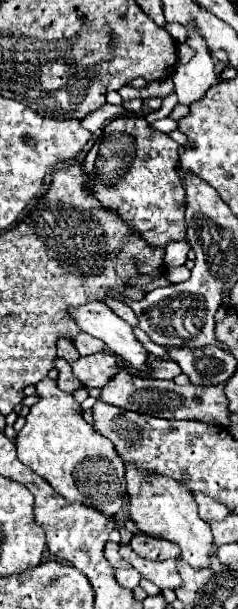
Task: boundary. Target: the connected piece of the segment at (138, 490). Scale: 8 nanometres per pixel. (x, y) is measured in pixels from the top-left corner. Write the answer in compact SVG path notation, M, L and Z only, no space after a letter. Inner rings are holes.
M133 464L125 466L125 478L127 478L127 494L129 494L129 516L137 516L135 524L139 530L147 534L155 534L159 538L167 538L175 544L179 544L181 554L179 560L185 560L193 568L205 568L209 566L213 558L213 538L211 528L207 522L203 522L197 514L197 504L193 500L193 494L179 482L165 478L165 476L151 476L151 480L145 480L143 474L133 468Z

